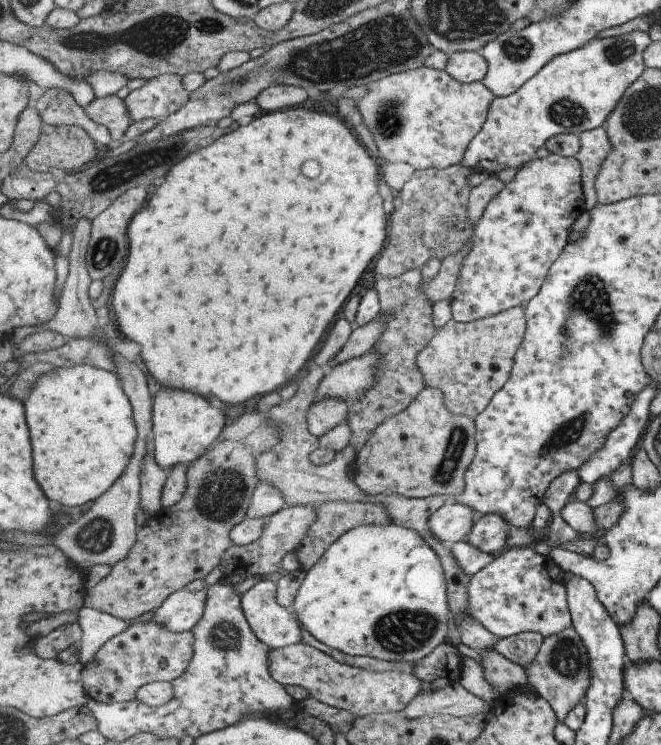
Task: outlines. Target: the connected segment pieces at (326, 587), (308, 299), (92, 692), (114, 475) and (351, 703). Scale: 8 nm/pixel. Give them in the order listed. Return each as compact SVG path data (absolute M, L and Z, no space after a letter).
M393 521L380 525L365 525L351 529L339 541L335 541L333 546L328 549L328 552L308 572L304 585L301 586L300 592L297 595L294 608L297 616L299 616L299 620L320 641L323 641L331 648L342 650L353 656L373 657L393 662L416 663L428 657L439 645L449 642L451 610L448 601L448 579L446 578L442 558L427 539L421 536L420 532L403 525L398 525Z
M293 108L293 110L278 110L272 113L262 112L255 118L255 122L240 126L225 136L217 139L207 148L197 149L189 154L185 160L175 164L164 177L164 182L151 196L149 206L137 213L129 225L129 262L125 266L125 274L121 274L115 294L112 292L112 306L119 320L117 326L121 334L125 332L127 338L139 342L143 346L143 358L163 384L173 388L187 388L187 390L159 390L154 399L152 421L154 429L154 454L157 462L169 472L177 465L189 464L201 458L217 440L223 426L229 422L223 408L217 408L207 398L215 396L227 404L245 402L251 396L278 391L284 387L307 362L309 354L313 352L315 344L323 340L327 334L333 318L337 318L339 310L357 288L363 272L369 264L378 258L385 248L387 240L387 212L379 194L379 172L374 156L359 142L359 138L349 130L349 126L327 112L307 110L307 108Z
M152 619L147 622L133 621L125 632L112 638L97 652L93 662L82 674L87 694L102 703L135 701L141 688L161 681L172 683L192 664L196 636L193 631L173 633Z
M93 365L56 368L40 378L24 405L33 430L37 480L55 502L53 506L94 502L124 476L139 430L134 406L119 376Z
M303 642L272 650L270 653L270 670L273 678L276 678L277 682L280 682L284 687L291 685L301 687L311 697L315 697L317 700L331 706L348 710L357 717L405 711L407 705L420 694L422 687L422 682L413 673L395 671L371 672L367 669L346 665L333 658L330 654Z

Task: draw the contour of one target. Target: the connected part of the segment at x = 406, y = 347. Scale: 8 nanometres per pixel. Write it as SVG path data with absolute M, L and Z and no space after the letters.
M413 269L400 277L375 280L375 290L380 296L382 306L380 316L390 315L390 319L383 338L374 346L374 350L382 357L378 377L360 399L351 403L348 416L345 417L345 422L352 428L352 440L349 445L353 445L358 453L381 423L407 410L420 392L427 388L417 357L433 340L439 328L434 322L434 305L422 291L423 278L421 269Z

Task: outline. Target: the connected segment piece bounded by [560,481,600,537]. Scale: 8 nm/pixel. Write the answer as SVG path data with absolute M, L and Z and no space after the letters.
M583 482L577 486L574 497L561 510L560 518L565 520L573 530L585 536L599 537L593 506L586 503L593 495L595 483Z

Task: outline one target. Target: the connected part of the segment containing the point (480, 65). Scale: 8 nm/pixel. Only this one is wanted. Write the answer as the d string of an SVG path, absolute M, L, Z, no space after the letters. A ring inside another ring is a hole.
M459 51L450 54L446 71L459 82L482 81L489 72L489 61L481 51Z

